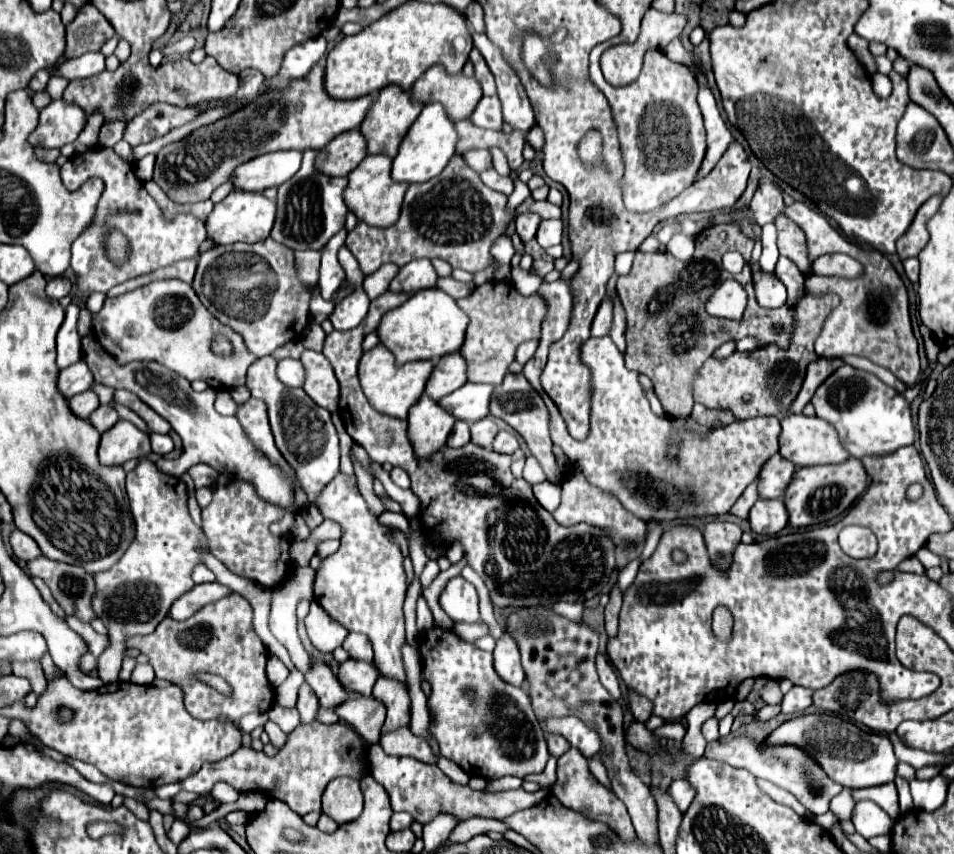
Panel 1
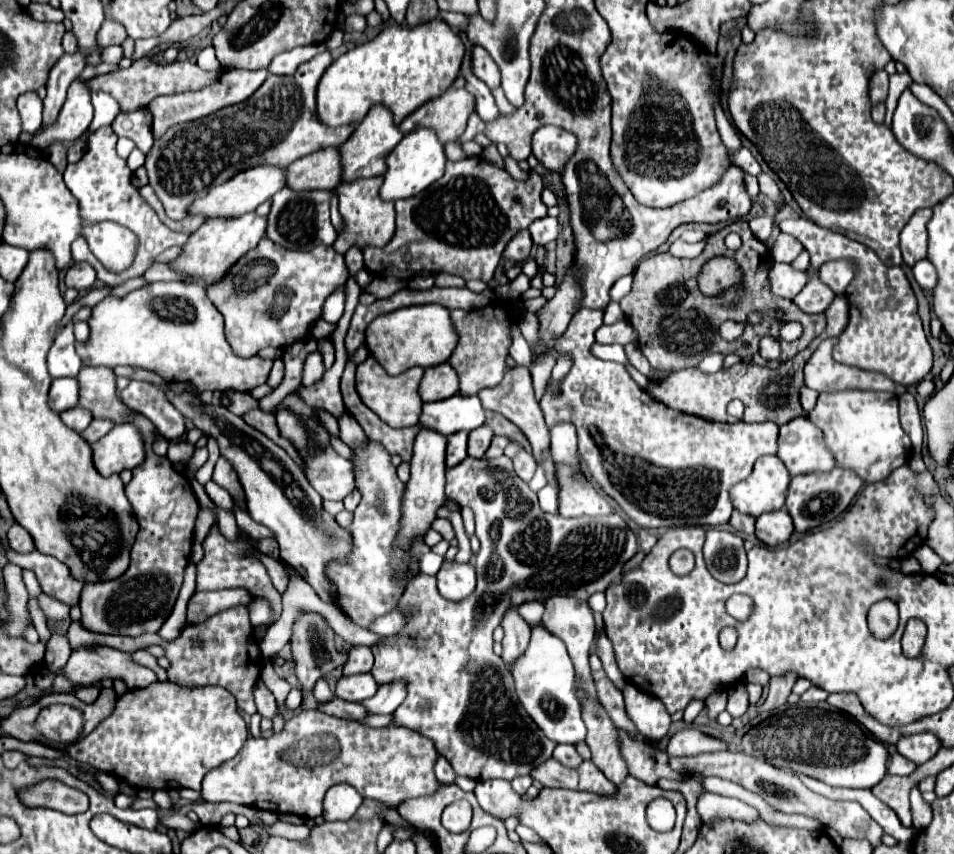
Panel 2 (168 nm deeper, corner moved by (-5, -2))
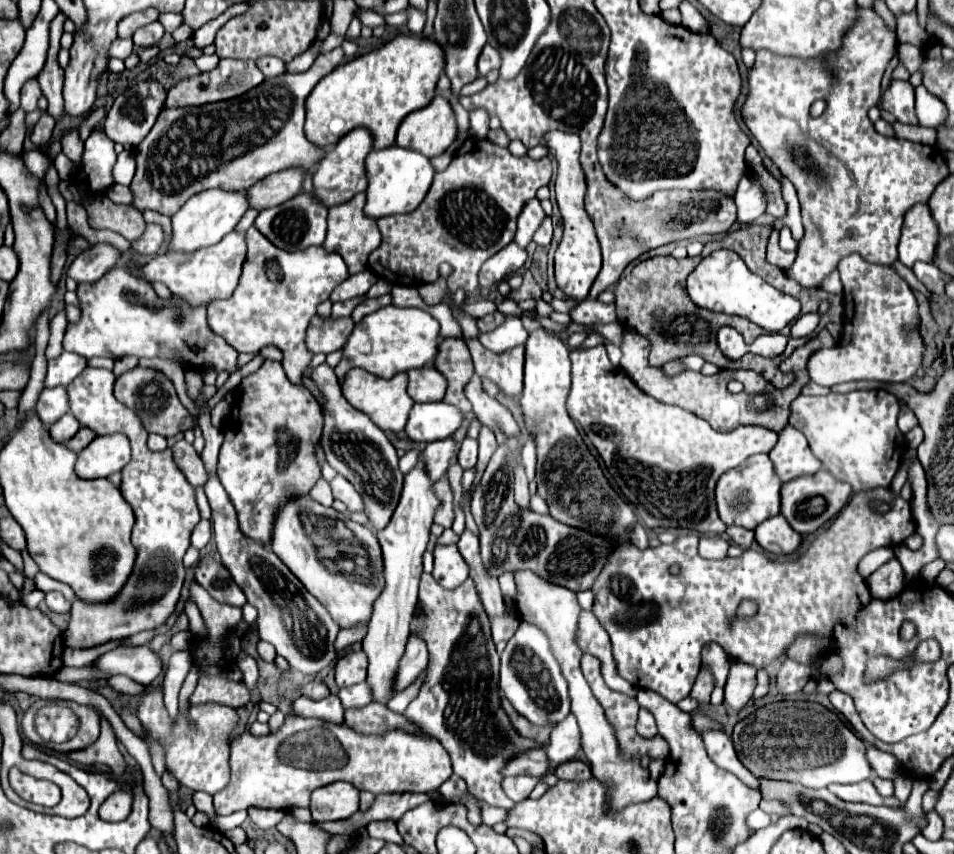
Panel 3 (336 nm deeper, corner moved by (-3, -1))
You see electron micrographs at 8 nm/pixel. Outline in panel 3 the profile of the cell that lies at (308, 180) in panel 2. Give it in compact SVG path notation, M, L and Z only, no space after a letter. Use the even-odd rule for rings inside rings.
M286 168L282 172L266 176L262 182L256 182L252 188L248 188L250 206L256 210L264 210L294 198L302 190L306 174L308 170L302 168Z

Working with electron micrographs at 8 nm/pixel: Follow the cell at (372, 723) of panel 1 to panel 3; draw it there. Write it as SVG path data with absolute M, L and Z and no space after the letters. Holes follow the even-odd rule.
M410 636L408 644L406 644L406 652L400 660L400 666L396 670L396 676L392 680L392 690L394 694L406 690L406 686L414 684L414 680L418 680L418 676L422 674L422 670L426 670L428 666L428 650L426 644L420 638Z

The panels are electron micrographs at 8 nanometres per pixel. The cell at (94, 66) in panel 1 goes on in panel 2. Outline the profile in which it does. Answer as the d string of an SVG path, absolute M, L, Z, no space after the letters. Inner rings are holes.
M110 45L110 47L104 47L104 51L102 51L102 59L106 63L120 63L122 57L124 57L124 53L122 53L120 45Z

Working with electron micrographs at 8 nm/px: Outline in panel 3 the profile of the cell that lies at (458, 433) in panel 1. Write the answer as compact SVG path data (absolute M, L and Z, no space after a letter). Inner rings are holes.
M446 438L446 440L430 442L424 450L426 450L426 470L428 470L430 478L440 480L446 476L450 458L456 454L458 444L454 442L454 438Z

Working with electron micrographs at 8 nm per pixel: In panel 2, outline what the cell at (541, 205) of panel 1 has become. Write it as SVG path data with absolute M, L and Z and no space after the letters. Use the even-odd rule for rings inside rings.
M466 157L462 161L448 163L444 177L428 187L428 191L422 191L420 195L416 195L416 199L396 201L396 233L392 241L382 249L366 247L364 265L378 277L398 277L400 281L410 281L420 271L428 271L432 275L450 273L466 281L490 281L508 241L518 231L526 229L532 221L546 215L548 207L540 199L542 189L542 177L536 171L528 171L526 181L516 181L508 171L490 165L484 157Z

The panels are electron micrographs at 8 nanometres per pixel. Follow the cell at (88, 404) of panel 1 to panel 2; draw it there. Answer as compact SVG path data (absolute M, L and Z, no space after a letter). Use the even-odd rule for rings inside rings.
M74 407L74 409L68 409L68 411L60 413L60 419L62 419L62 423L68 423L68 427L72 427L74 431L80 433L90 425L92 415L90 415L90 411L86 411L82 407Z

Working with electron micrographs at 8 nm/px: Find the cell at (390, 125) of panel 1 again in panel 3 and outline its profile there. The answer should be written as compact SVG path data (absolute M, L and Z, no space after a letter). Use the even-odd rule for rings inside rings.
M354 128L350 130L336 146L328 150L328 154L318 162L318 168L314 172L314 196L322 200L328 208L336 206L340 202L350 200L354 194L364 192L368 186L366 178L366 156L374 150L374 136L368 134L368 128Z

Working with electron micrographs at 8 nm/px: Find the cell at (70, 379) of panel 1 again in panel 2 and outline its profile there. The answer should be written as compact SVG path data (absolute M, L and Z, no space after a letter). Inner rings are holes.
M54 379L50 393L48 393L48 405L56 413L76 407L78 405L78 381L76 379Z

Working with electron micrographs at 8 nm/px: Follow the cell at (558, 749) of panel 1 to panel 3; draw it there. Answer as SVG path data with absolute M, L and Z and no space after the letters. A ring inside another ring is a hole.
M568 760L568 762L562 762L556 768L556 776L562 778L562 780L582 782L582 780L588 780L592 776L592 772L590 772L590 766L586 762L582 762L582 760Z

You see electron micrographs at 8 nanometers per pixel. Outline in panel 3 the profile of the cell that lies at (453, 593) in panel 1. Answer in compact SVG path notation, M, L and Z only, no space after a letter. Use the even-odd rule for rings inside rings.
M436 544L432 576L434 580L438 580L442 588L448 588L448 590L458 588L468 578L468 566L464 558L458 554L458 548L454 544L450 546Z

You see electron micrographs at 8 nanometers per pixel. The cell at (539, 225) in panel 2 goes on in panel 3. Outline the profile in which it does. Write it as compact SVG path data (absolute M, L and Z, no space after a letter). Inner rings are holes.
M538 198L530 200L530 202L524 206L524 210L522 210L520 218L518 218L518 230L516 230L516 236L514 236L516 244L522 246L522 248L526 248L528 242L532 240L534 232L536 232L536 230L540 228L540 224L544 222L544 218L546 218L546 212L542 210Z

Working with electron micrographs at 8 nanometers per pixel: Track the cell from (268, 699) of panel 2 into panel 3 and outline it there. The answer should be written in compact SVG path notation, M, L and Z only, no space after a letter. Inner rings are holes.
M242 652L242 654L238 654L236 664L238 664L238 668L240 668L240 670L242 670L242 674L244 674L244 684L248 686L248 690L250 690L250 692L254 692L254 690L258 688L258 678L260 678L256 660L254 660L252 656L248 656L248 654L244 654L244 652Z

